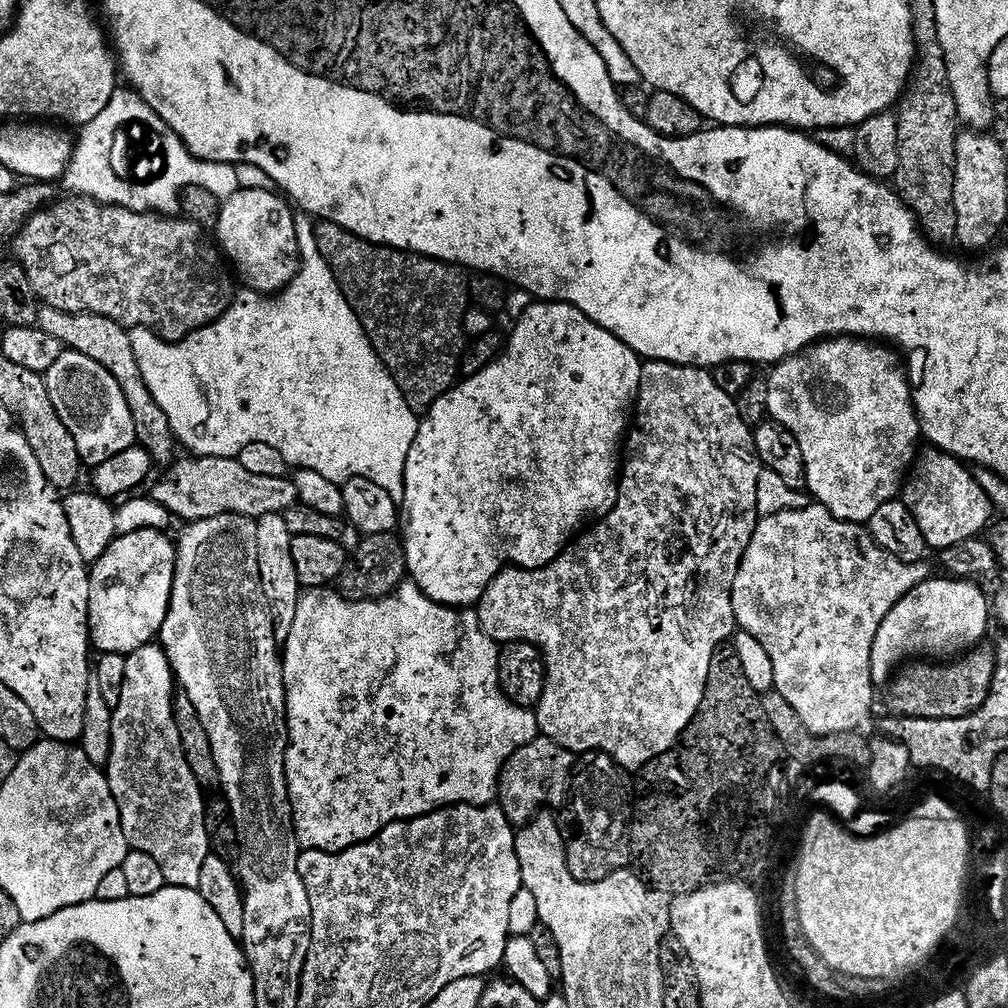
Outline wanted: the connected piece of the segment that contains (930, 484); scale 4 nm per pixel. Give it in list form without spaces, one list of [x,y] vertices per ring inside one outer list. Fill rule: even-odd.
[[[936,446],[925,449],[925,452],[923,449],[917,455],[902,488],[904,505],[910,514],[914,514],[914,522],[918,522],[922,538],[932,550],[977,539],[993,519],[994,502],[986,498],[982,486],[978,486],[975,475],[969,471],[964,461],[946,454]]]

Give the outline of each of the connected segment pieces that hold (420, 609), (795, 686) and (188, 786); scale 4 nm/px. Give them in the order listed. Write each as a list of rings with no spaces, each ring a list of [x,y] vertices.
[[[411,582],[401,584],[396,591],[391,592],[389,596],[383,596],[381,600],[347,600],[345,596],[340,595],[339,591],[333,590],[331,587],[310,588],[301,591],[290,638],[282,646],[282,661],[284,668],[284,697],[288,707],[288,749],[285,754],[285,776],[289,792],[294,792],[294,799],[291,800],[292,808],[298,808],[298,810],[330,810],[330,808],[314,808],[314,806],[334,806],[334,810],[352,810],[352,812],[346,812],[346,814],[352,814],[352,820],[348,820],[348,816],[342,816],[344,818],[342,822],[348,826],[342,838],[350,838],[350,840],[344,840],[344,842],[366,840],[366,846],[362,846],[362,848],[368,848],[368,844],[376,844],[376,840],[384,840],[384,836],[388,836],[388,828],[400,828],[400,824],[414,824],[412,814],[425,814],[426,817],[429,817],[437,808],[446,808],[458,804],[491,805],[498,796],[500,772],[504,768],[504,763],[519,748],[526,746],[531,740],[537,739],[538,736],[535,711],[519,708],[517,704],[511,704],[504,696],[502,689],[500,689],[500,648],[497,641],[491,640],[482,630],[479,615],[472,610],[446,608],[444,605],[434,602],[418,585]]]
[[[815,502],[806,508],[763,517],[757,523],[734,578],[734,618],[737,629],[750,634],[750,638],[758,638],[766,654],[770,654],[775,691],[790,702],[806,730],[818,736],[854,732],[871,714],[877,689],[872,683],[870,654],[874,638],[878,638],[878,626],[886,622],[886,614],[910,590],[929,579],[926,565],[907,564],[894,558],[894,554],[878,546],[865,525],[839,520]]]
[[[153,642],[134,650],[126,657],[126,682],[122,682],[122,698],[118,698],[118,706],[112,710],[112,749],[106,765],[106,775],[110,782],[110,790],[118,802],[118,810],[122,818],[122,830],[128,839],[128,847],[133,852],[150,854],[158,866],[162,866],[162,874],[167,885],[173,888],[195,888],[199,886],[202,862],[210,854],[210,837],[204,825],[204,806],[206,803],[205,789],[200,787],[194,778],[194,770],[190,770],[190,762],[186,762],[186,754],[182,754],[182,738],[178,738],[178,726],[175,724],[175,706],[173,704],[174,677],[168,655],[159,643]]]

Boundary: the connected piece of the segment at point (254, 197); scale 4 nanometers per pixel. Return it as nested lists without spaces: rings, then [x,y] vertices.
[[[241,187],[230,199],[223,201],[224,209],[216,220],[215,239],[221,253],[232,259],[231,267],[238,276],[240,271],[241,278],[249,284],[247,287],[256,294],[283,293],[300,269],[296,216],[289,201],[272,192],[264,188]]]

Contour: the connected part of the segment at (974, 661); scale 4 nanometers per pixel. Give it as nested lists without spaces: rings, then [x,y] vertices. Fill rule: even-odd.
[[[988,642],[947,662],[912,662],[901,667],[887,685],[888,704],[900,718],[909,720],[953,720],[971,716],[986,702],[994,682],[996,649]]]

